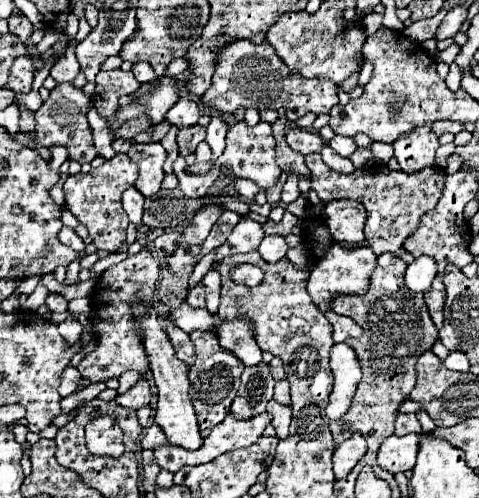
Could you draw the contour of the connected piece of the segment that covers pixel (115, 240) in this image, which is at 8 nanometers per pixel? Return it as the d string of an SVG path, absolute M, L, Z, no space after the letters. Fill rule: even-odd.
M116 154L112 160L106 160L100 168L92 168L88 174L80 172L76 176L68 176L64 182L66 204L70 212L88 228L92 242L98 250L114 252L126 240L128 218L120 204L120 196L126 188L130 188L138 178L138 166L130 162L126 154Z

